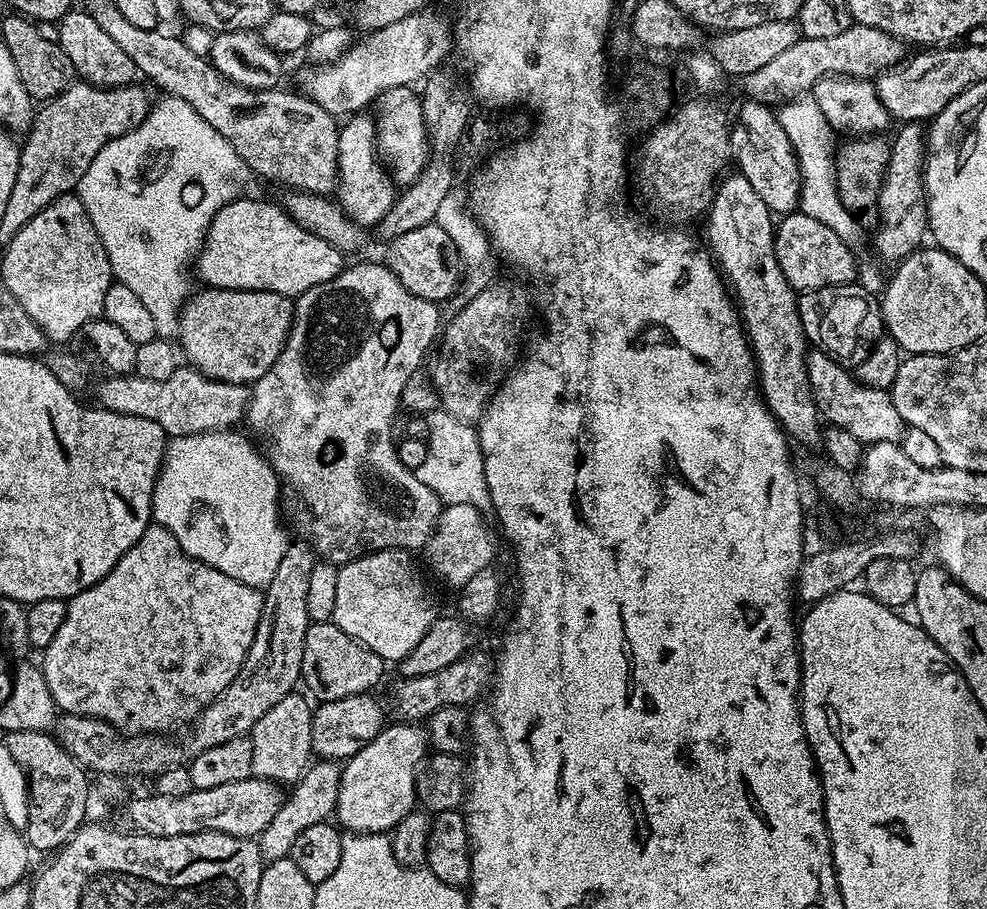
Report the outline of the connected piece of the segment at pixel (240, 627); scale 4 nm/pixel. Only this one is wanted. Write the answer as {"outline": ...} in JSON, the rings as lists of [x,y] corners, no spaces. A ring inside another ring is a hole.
{"outline":[[[151,523],[148,529],[142,534],[142,538],[94,586],[82,590],[71,600],[67,601],[66,619],[54,634],[54,642],[43,649],[44,664],[42,671],[46,678],[46,686],[50,686],[50,694],[56,702],[56,707],[61,713],[69,712],[79,716],[89,716],[95,720],[105,720],[107,724],[113,724],[125,734],[172,734],[183,729],[192,723],[199,716],[200,711],[206,706],[210,706],[234,682],[236,671],[242,666],[246,654],[250,650],[250,642],[254,642],[254,634],[258,630],[258,622],[262,614],[264,598],[259,588],[251,588],[226,574],[222,570],[214,570],[209,564],[198,562],[190,558],[178,546],[174,534],[170,534],[168,528],[163,528],[158,523]]]}

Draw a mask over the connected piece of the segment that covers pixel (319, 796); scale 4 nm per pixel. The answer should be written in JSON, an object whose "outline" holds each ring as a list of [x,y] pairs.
{"outline":[[[317,759],[305,770],[300,783],[287,793],[284,805],[280,807],[278,814],[274,814],[270,826],[260,832],[258,843],[265,861],[285,859],[291,853],[294,838],[298,838],[302,830],[325,823],[335,813],[340,789],[340,769],[341,765],[337,761]]]}

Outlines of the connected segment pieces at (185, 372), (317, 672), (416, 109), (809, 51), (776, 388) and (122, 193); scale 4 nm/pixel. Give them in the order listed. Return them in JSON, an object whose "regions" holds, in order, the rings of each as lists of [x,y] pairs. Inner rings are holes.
{"regions":[[[[177,366],[170,378],[162,378],[162,382],[153,382],[150,378],[138,375],[113,376],[105,375],[104,384],[96,388],[99,407],[108,412],[117,412],[138,418],[150,418],[150,422],[158,422],[169,437],[185,436],[186,434],[202,434],[203,432],[222,432],[237,427],[236,423],[245,419],[248,410],[249,389],[243,384],[231,384],[204,376],[194,367]]],[[[309,623],[306,630],[306,646],[302,646],[302,670],[300,678],[303,687],[308,687],[317,701],[350,698],[363,692],[371,693],[372,687],[384,676],[386,662],[374,650],[370,650],[362,642],[350,638],[334,623]]],[[[395,86],[374,101],[376,121],[376,151],[388,170],[392,183],[407,186],[415,182],[428,160],[426,128],[423,126],[421,97],[415,87]]],[[[853,23],[844,33],[835,38],[800,39],[794,46],[789,46],[778,58],[766,62],[754,74],[743,77],[742,84],[749,97],[757,102],[772,102],[775,96],[796,98],[801,94],[811,93],[812,87],[823,76],[851,76],[854,80],[871,81],[882,72],[895,68],[905,59],[904,41],[874,30],[870,26]]],[[[739,174],[727,176],[725,175],[715,185],[712,202],[708,205],[706,247],[735,299],[740,313],[740,323],[744,325],[748,345],[751,346],[752,356],[756,360],[758,387],[764,398],[764,404],[772,411],[772,416],[784,429],[784,434],[789,441],[795,445],[796,443],[801,444],[804,448],[819,449],[822,444],[822,417],[820,411],[816,409],[814,394],[810,390],[810,378],[808,377],[810,340],[804,335],[804,323],[800,317],[802,304],[798,299],[798,293],[790,286],[790,282],[786,282],[778,266],[774,213],[766,206],[766,202],[762,202],[762,198],[758,198],[754,186],[750,186],[750,182],[746,182],[744,176]]],[[[161,95],[159,99],[157,104],[155,101],[149,107],[148,113],[138,127],[106,142],[106,146],[102,146],[102,150],[98,150],[98,154],[94,154],[94,162],[90,162],[86,174],[82,174],[82,182],[78,189],[82,206],[86,210],[86,214],[90,214],[90,222],[94,222],[94,230],[106,250],[106,258],[110,262],[115,280],[106,290],[103,319],[114,322],[114,326],[120,327],[126,334],[126,338],[130,338],[130,342],[134,342],[136,345],[145,344],[157,337],[172,338],[179,333],[180,310],[190,295],[190,289],[188,289],[190,265],[200,255],[200,247],[204,244],[204,236],[208,232],[214,214],[218,210],[222,210],[222,206],[226,206],[231,200],[235,200],[241,195],[240,172],[245,171],[244,163],[238,158],[234,146],[230,146],[230,142],[226,138],[222,138],[222,134],[218,134],[218,130],[214,130],[214,126],[210,126],[210,122],[206,122],[206,118],[202,118],[202,114],[198,114],[198,110],[194,110],[194,106],[189,106],[187,102],[182,102],[182,98],[173,96]]]]}

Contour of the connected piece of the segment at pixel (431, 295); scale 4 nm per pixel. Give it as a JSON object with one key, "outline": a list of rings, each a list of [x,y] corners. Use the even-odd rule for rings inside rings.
{"outline":[[[435,222],[419,226],[418,229],[394,238],[387,247],[388,268],[398,278],[398,282],[402,282],[406,290],[410,290],[410,294],[418,294],[418,298],[443,302],[457,293],[462,279],[460,255],[454,242],[450,242],[450,234],[446,234],[442,226]]]}

